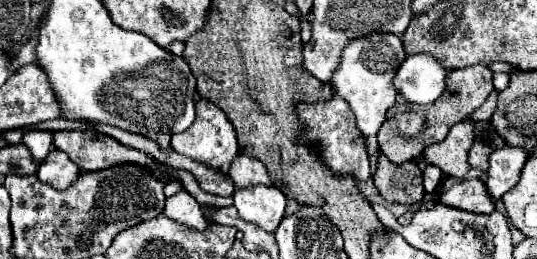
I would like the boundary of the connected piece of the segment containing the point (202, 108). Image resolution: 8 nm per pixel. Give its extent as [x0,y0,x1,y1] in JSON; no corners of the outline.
[171,99,239,173]

